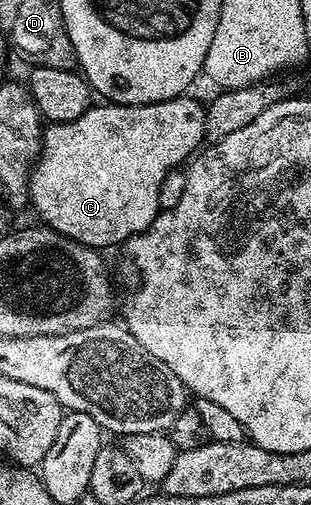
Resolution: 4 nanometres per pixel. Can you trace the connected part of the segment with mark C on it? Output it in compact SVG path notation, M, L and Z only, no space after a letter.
M189 94L180 95L176 99L160 101L159 103L149 103L148 105L124 105L123 103L103 102L103 107L92 105L76 121L67 123L50 123L42 133L42 154L39 155L34 170L30 172L30 203L38 210L38 215L45 226L50 227L56 233L68 237L72 241L80 241L84 245L95 249L110 247L113 243L125 244L127 239L138 235L141 231L146 231L152 225L154 218L158 216L160 204L158 198L162 195L162 186L166 183L170 171L174 171L178 166L181 168L203 146L206 139L204 121L206 120L205 106L196 100L190 99Z

